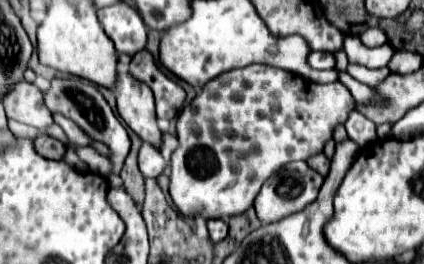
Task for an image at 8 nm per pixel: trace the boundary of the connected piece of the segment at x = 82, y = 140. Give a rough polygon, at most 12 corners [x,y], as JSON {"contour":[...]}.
{"contour":[[54,114],[70,142],[88,146],[90,138],[74,122]]}

